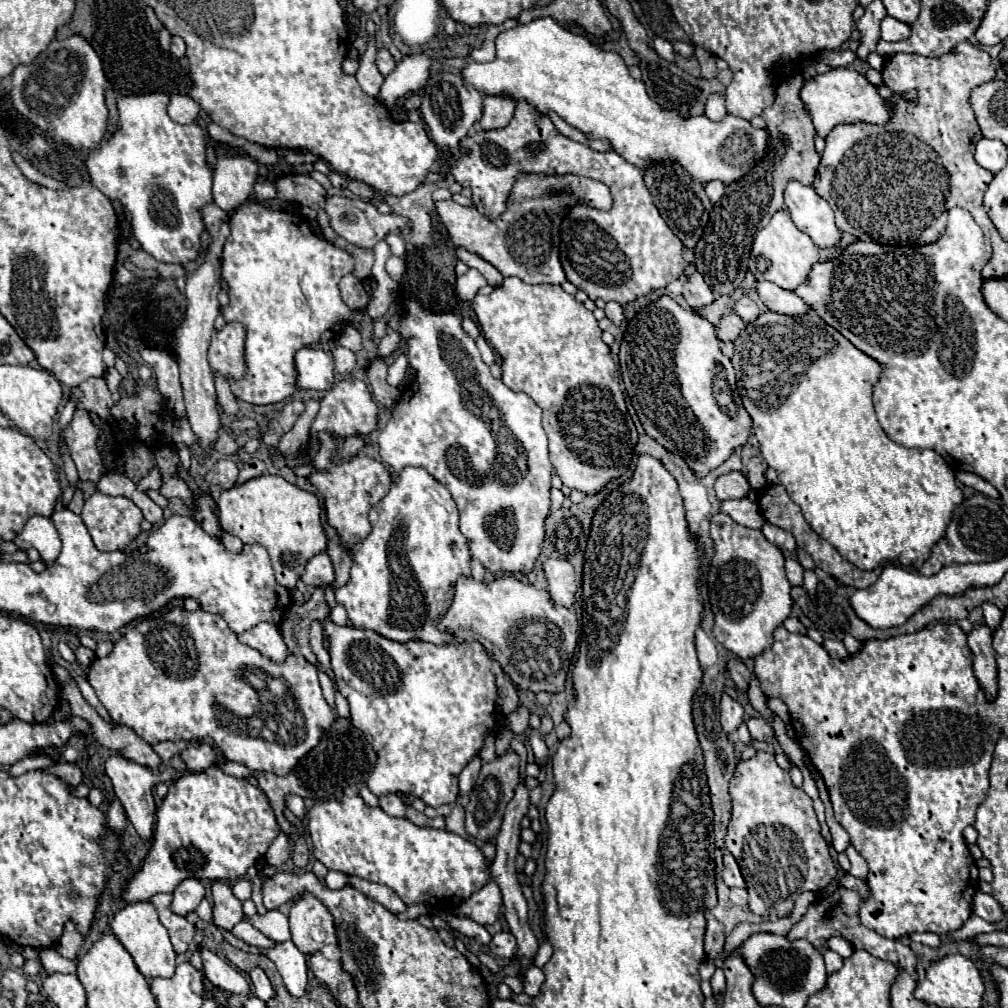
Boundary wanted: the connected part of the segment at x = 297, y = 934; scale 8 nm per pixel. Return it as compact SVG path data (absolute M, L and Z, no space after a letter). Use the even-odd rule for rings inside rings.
M300 896L300 900L292 904L290 932L292 942L302 954L314 954L326 944L336 944L332 914L314 896Z

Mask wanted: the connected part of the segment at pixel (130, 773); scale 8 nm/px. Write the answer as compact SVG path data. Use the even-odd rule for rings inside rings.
M116 754L108 758L106 772L112 780L114 794L122 802L134 830L140 834L142 840L150 840L154 832L156 812L156 804L152 798L156 776L148 768Z

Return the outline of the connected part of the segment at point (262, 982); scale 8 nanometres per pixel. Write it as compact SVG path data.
M252 968L250 970L250 978L252 978L252 984L254 984L254 994L258 998L262 998L262 1000L268 1002L270 998L276 996L272 982L268 980L268 976L266 976L266 972L262 968Z

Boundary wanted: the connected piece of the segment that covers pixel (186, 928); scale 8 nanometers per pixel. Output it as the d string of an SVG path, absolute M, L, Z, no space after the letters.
M154 894L150 898L150 902L156 906L158 910L158 918L162 922L162 926L168 930L170 934L170 942L174 946L176 954L184 954L194 938L194 924L190 924L184 916L178 916L170 910L170 902L172 902L172 894Z

